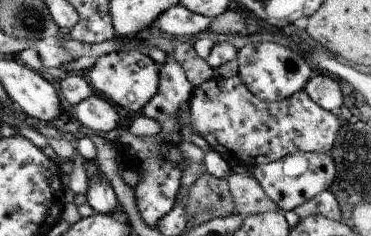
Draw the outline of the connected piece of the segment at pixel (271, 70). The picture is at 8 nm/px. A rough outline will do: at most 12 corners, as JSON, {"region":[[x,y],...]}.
{"region":[[274,42],[237,53],[239,78],[262,101],[305,89],[314,71]]}

